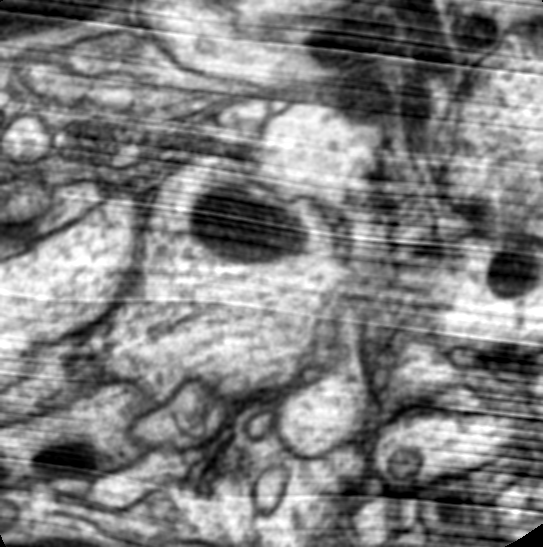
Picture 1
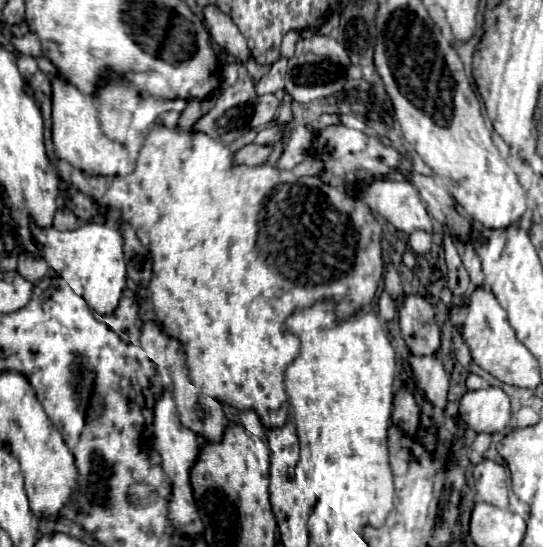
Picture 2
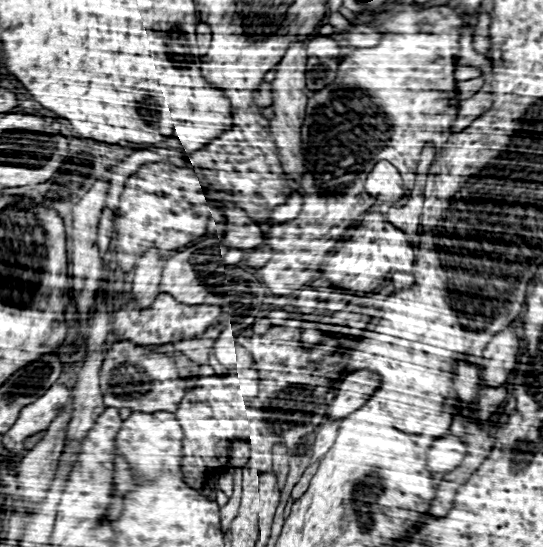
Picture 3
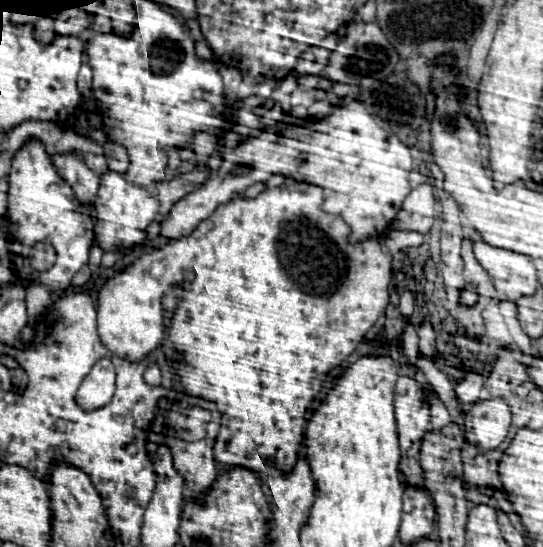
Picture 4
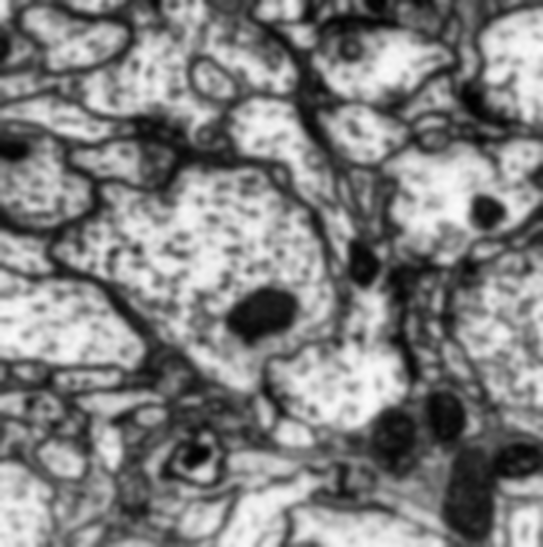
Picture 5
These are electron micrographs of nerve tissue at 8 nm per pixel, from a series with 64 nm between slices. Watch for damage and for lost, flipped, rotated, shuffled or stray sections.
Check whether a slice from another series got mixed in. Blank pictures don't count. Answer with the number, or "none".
3

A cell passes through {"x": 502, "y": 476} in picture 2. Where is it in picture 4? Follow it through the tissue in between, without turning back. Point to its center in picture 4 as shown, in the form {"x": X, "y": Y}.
{"x": 517, "y": 542}

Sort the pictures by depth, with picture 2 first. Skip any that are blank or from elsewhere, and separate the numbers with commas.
2, 1, 4, 5

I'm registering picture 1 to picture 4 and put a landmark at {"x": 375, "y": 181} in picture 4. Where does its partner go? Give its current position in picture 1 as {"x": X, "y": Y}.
{"x": 294, "y": 143}

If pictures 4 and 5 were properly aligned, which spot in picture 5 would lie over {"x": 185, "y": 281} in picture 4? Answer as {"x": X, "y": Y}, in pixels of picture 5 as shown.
{"x": 296, "y": 185}

